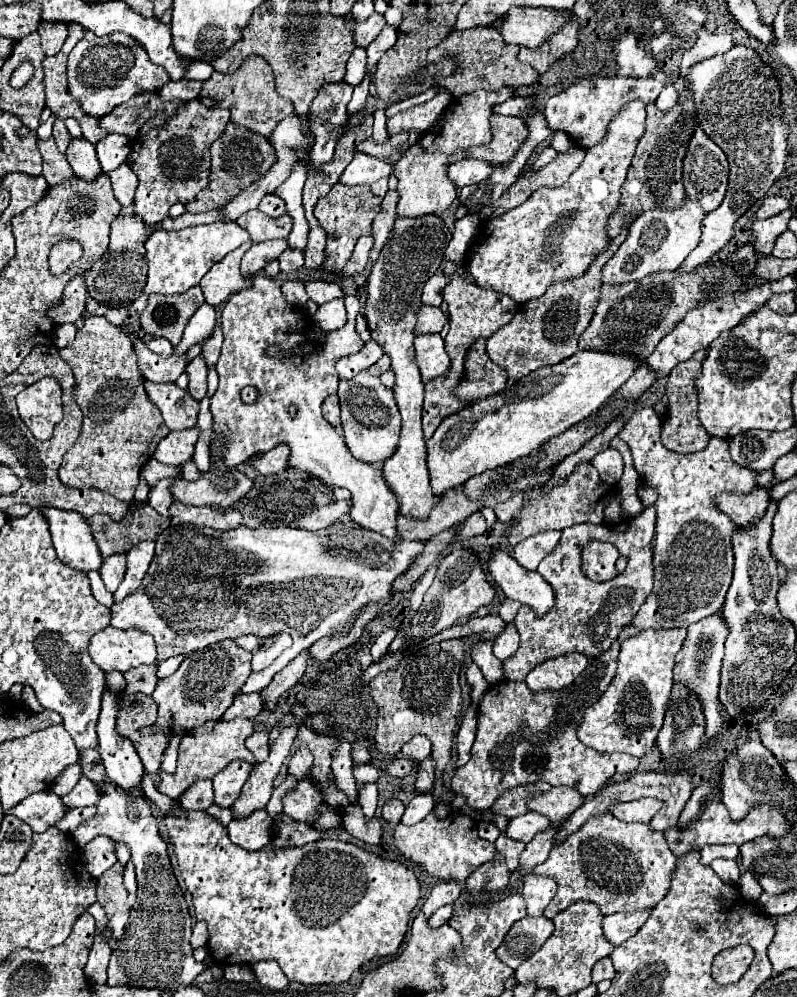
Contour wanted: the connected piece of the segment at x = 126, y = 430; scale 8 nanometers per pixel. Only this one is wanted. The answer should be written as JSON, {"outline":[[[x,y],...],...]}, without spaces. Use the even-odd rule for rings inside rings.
{"outline":[[[86,315],[84,325],[80,327],[76,339],[68,347],[60,349],[60,357],[70,365],[70,369],[76,377],[78,387],[76,387],[74,397],[76,397],[80,409],[84,411],[84,425],[82,425],[82,435],[76,441],[76,445],[70,451],[66,451],[58,477],[68,487],[76,487],[76,489],[94,487],[94,489],[114,495],[116,499],[120,499],[124,503],[130,503],[134,499],[134,491],[138,487],[140,469],[148,463],[148,459],[156,451],[160,439],[164,439],[170,433],[170,429],[164,425],[160,411],[148,401],[148,397],[144,393],[144,387],[142,387],[144,379],[134,363],[132,339],[122,335],[122,329],[108,323],[104,317]]]}

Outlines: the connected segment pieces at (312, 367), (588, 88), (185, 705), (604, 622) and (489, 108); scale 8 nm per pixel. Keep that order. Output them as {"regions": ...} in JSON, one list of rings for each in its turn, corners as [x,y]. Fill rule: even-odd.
{"regions":[[[[252,277],[254,285],[248,291],[238,291],[234,295],[230,295],[230,299],[226,301],[226,307],[222,309],[222,333],[224,333],[224,345],[222,345],[222,353],[220,359],[216,363],[216,371],[220,375],[220,387],[218,391],[212,395],[212,415],[214,415],[214,435],[218,437],[218,433],[226,435],[226,453],[224,453],[224,463],[230,467],[240,465],[244,459],[248,459],[252,453],[256,451],[270,451],[274,445],[278,443],[288,443],[292,449],[290,455],[290,465],[302,471],[308,471],[310,475],[318,477],[324,485],[332,485],[332,487],[346,487],[352,491],[352,511],[350,517],[364,529],[376,531],[392,541],[398,541],[396,535],[396,517],[398,517],[398,503],[392,495],[392,491],[386,487],[386,481],[382,477],[382,469],[378,465],[370,465],[364,461],[358,461],[350,455],[342,435],[322,417],[322,403],[330,393],[336,393],[338,389],[338,375],[334,371],[334,365],[338,359],[358,353],[364,347],[364,341],[358,337],[356,331],[356,317],[360,313],[360,299],[356,295],[346,295],[346,311],[348,311],[348,323],[338,329],[338,331],[330,331],[328,339],[324,345],[316,345],[316,341],[312,339],[312,329],[310,321],[306,321],[306,315],[302,313],[302,309],[298,305],[290,305],[284,301],[282,293],[280,293],[280,285],[270,279],[270,277]],[[268,345],[282,345],[286,347],[286,351],[292,353],[292,359],[282,363],[278,359],[270,359],[266,355],[266,347]],[[247,386],[254,386],[260,393],[260,399],[254,405],[246,405],[244,401],[240,401],[240,391]],[[294,405],[298,409],[298,413],[294,417],[288,415],[288,407]]],[[[600,77],[594,81],[580,81],[572,85],[570,89],[554,95],[544,109],[544,117],[548,121],[548,127],[554,131],[564,131],[574,145],[582,149],[590,149],[598,145],[606,133],[610,119],[630,101],[642,101],[644,105],[654,103],[660,95],[660,91],[666,87],[666,81],[648,77],[648,79],[634,79],[634,77]]],[[[226,639],[216,645],[210,645],[206,649],[198,649],[192,655],[184,659],[184,663],[178,667],[178,671],[170,677],[158,679],[156,689],[152,693],[156,705],[158,705],[158,719],[150,727],[138,729],[142,735],[154,735],[164,733],[168,739],[172,737],[184,737],[196,727],[202,727],[210,719],[220,719],[222,713],[230,707],[236,693],[244,687],[250,669],[252,653],[240,649],[234,641]]],[[[650,505],[642,511],[642,515],[626,517],[618,525],[580,523],[562,531],[556,549],[546,555],[538,565],[538,573],[546,577],[546,581],[554,587],[556,607],[554,611],[550,611],[550,615],[544,615],[542,619],[538,619],[526,605],[520,607],[514,619],[514,625],[520,633],[520,647],[512,657],[504,659],[504,675],[508,681],[524,681],[526,675],[542,661],[566,655],[570,651],[578,651],[586,657],[598,657],[600,653],[610,649],[620,631],[628,623],[632,623],[636,611],[644,605],[646,597],[652,591],[654,525],[656,509]],[[590,541],[614,543],[614,547],[620,549],[620,555],[628,559],[626,571],[618,573],[606,583],[596,583],[588,579],[582,571],[582,549]]],[[[502,87],[498,91],[474,91],[462,95],[446,107],[442,119],[432,127],[432,133],[426,131],[416,145],[412,145],[406,155],[394,165],[394,175],[398,177],[398,215],[418,217],[426,213],[440,213],[452,205],[456,199],[456,185],[448,177],[448,159],[456,151],[466,151],[484,143],[490,143],[492,129],[490,117],[494,115],[494,105],[504,103],[506,99],[516,97],[512,87]]]]}

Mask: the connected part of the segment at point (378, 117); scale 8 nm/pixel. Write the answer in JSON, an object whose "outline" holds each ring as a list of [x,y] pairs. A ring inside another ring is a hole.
{"outline":[[[382,109],[374,113],[374,135],[372,135],[372,139],[374,139],[376,143],[386,143],[386,141],[388,141],[386,119],[388,119],[388,117],[384,115],[384,111],[382,111]]]}

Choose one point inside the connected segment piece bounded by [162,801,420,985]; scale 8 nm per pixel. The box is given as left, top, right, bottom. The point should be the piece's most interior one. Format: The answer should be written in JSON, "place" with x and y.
{"place":[321,910]}

